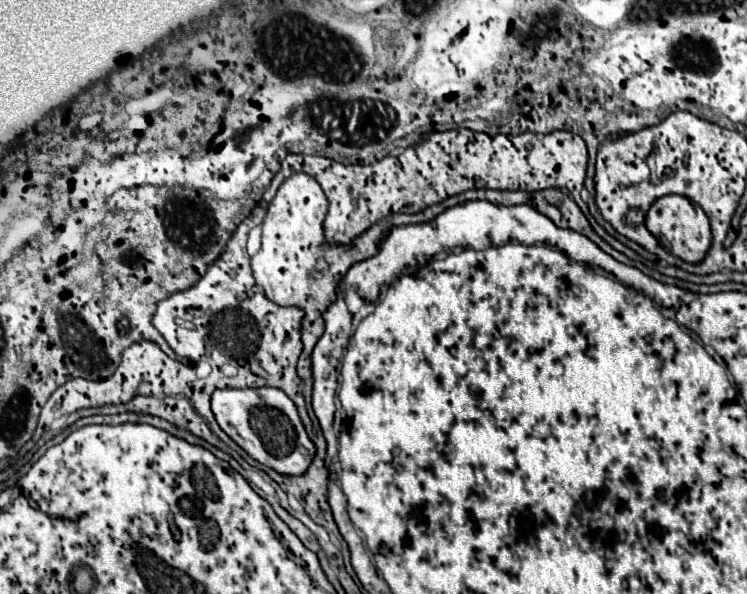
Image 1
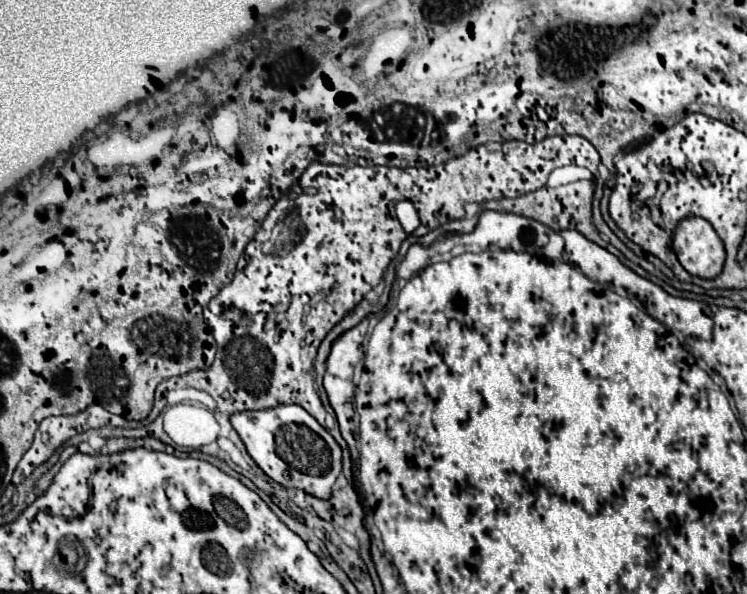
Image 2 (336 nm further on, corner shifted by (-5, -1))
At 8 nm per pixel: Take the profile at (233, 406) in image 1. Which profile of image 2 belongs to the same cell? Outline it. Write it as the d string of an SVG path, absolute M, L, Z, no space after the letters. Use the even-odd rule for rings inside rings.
M278 405L278 407L262 409L262 411L242 411L242 413L234 413L230 417L230 423L240 435L242 443L246 445L248 455L276 483L284 485L286 489L302 489L320 499L330 497L332 485L342 471L342 449L334 441L334 437L306 409L302 409L300 405Z

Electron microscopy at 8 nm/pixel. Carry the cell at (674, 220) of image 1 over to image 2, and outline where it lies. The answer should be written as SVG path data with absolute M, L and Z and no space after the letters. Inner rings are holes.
M686 217L676 225L672 249L690 275L704 279L720 275L726 259L720 237L702 217Z

